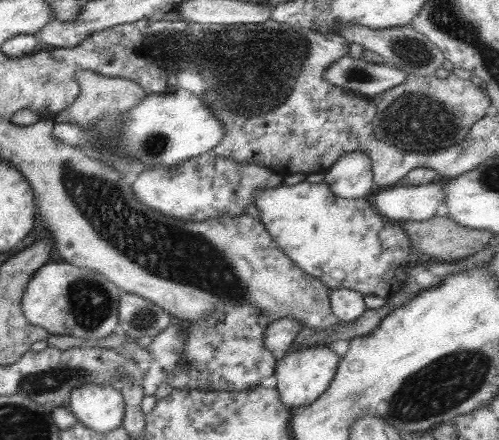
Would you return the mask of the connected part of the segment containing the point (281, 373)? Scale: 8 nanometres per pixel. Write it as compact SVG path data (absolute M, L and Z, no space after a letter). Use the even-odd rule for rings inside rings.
M305 346L301 350L293 350L291 354L285 354L278 358L275 366L275 389L281 398L281 402L293 411L302 409L315 402L327 390L335 376L341 357L327 346Z

